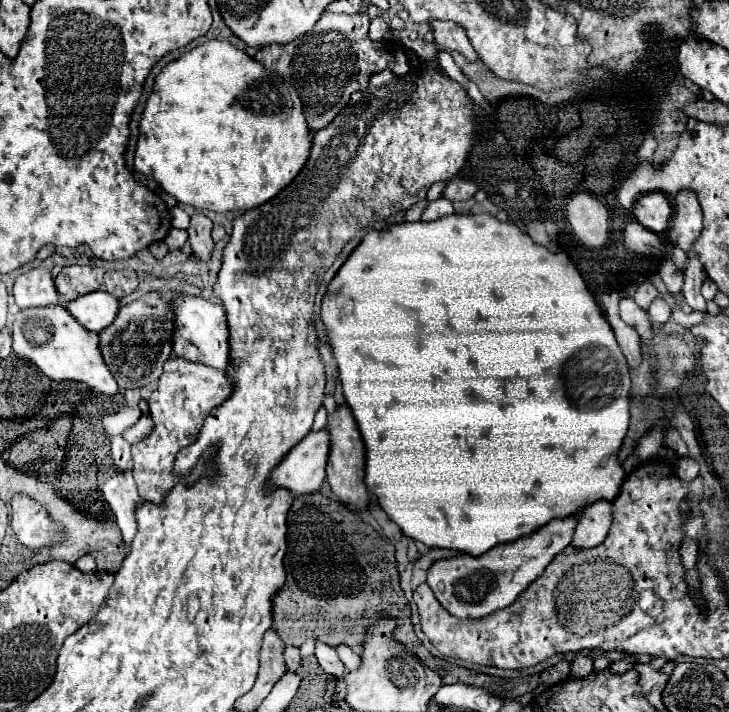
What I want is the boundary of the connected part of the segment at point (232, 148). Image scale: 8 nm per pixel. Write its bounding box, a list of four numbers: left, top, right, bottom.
[133,40,311,212]

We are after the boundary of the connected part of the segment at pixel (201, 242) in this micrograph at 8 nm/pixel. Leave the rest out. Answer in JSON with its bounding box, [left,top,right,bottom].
[187,212,215,262]

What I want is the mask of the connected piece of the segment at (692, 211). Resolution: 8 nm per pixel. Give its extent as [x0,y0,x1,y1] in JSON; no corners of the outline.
[669,194,701,250]

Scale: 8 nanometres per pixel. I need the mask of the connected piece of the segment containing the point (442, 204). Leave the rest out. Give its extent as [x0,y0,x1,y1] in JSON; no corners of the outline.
[423,198,453,222]

